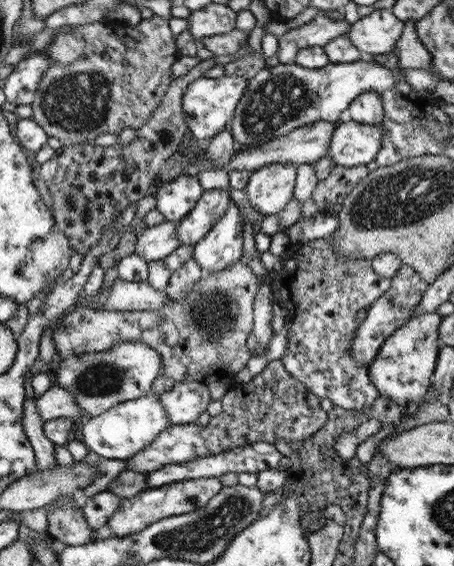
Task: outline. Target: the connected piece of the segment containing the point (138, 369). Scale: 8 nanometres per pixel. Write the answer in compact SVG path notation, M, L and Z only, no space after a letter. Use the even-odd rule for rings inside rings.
M134 341L118 343L103 352L70 356L68 359L55 362L51 371L54 385L62 387L66 391L72 391L85 419L96 417L120 402L138 399L140 396L146 395L151 391L150 387L152 387L154 379L162 373L164 373L164 367L162 367L160 353L154 351L152 347L148 347L146 343Z

